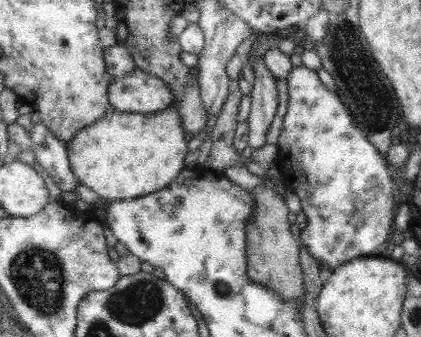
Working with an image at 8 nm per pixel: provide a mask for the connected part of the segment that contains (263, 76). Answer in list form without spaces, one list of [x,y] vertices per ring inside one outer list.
[[[254,52],[248,56],[248,64],[255,66],[257,79],[252,92],[252,111],[249,117],[250,130],[249,145],[262,148],[267,143],[267,134],[274,124],[279,111],[280,91],[279,80],[266,65],[266,56],[256,57]]]

